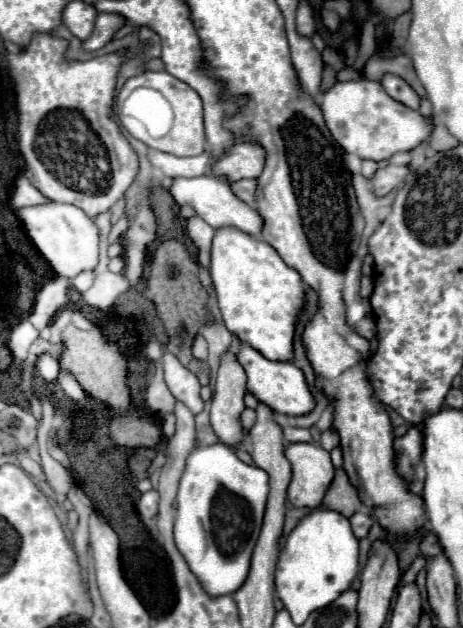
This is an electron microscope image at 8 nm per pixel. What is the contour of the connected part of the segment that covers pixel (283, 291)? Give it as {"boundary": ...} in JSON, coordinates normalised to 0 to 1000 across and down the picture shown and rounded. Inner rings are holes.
{"boundary":[[[475,363],[458,382],[458,420],[454,420],[458,449],[471,471],[471,487],[488,522],[518,538],[518,545],[553,554],[566,567],[596,576],[635,576],[635,522],[644,503],[661,481],[661,462],[652,439],[613,420],[600,401],[570,385],[566,379],[536,376],[510,363]]]}

